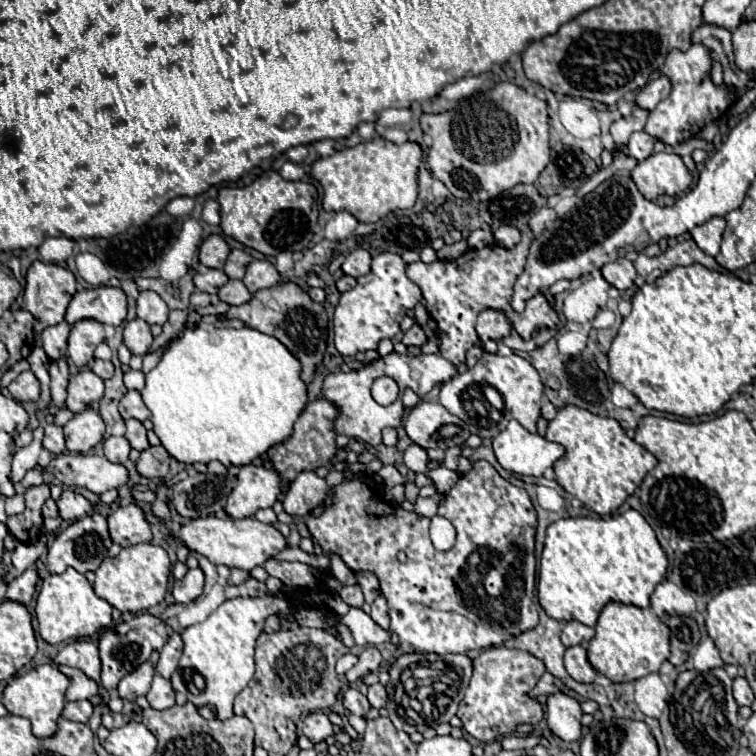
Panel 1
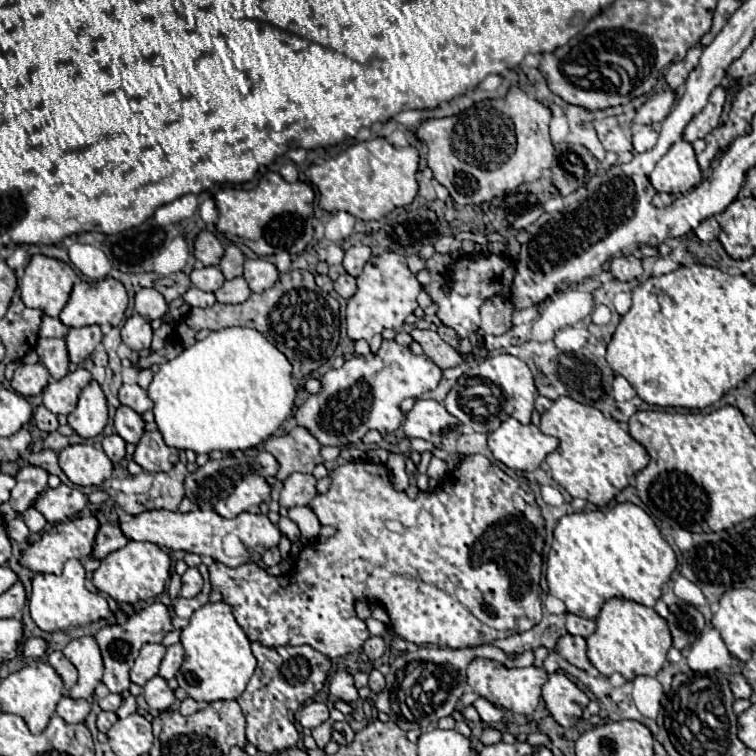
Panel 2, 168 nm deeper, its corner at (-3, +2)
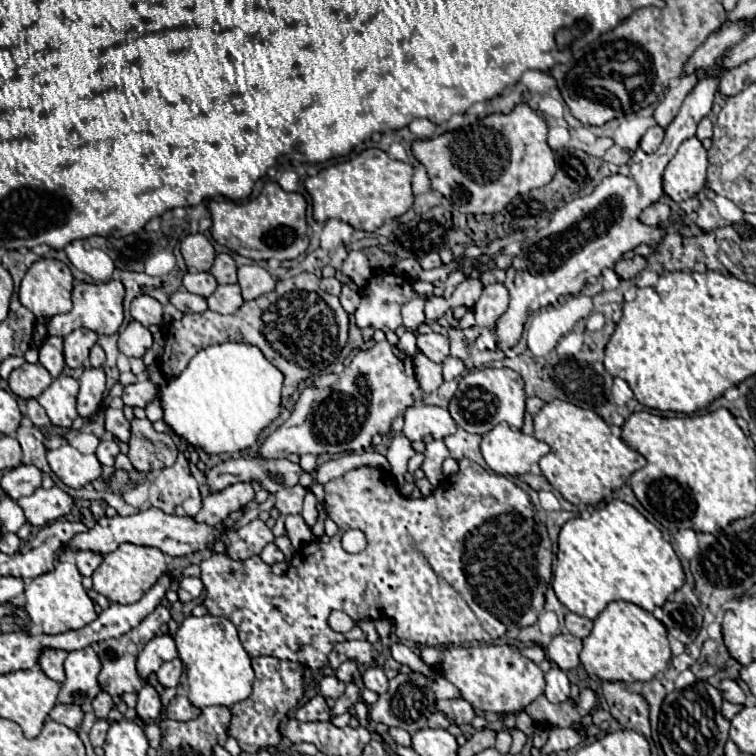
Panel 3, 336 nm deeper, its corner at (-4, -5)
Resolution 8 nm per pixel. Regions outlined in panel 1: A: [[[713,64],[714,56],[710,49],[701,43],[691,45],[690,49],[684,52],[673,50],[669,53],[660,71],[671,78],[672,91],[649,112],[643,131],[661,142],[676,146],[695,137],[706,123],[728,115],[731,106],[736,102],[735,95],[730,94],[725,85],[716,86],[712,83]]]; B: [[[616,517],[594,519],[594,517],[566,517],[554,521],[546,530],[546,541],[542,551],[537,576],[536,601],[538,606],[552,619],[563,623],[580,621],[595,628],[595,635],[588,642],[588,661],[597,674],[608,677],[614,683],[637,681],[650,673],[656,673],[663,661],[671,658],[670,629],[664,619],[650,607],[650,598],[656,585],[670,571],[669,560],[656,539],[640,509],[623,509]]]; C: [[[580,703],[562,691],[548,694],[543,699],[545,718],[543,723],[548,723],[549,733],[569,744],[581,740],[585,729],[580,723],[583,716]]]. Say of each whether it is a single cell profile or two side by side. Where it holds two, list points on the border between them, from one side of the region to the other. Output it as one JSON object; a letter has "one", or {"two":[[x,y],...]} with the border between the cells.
{"A":"one","B":{"two":[[649,608],[610,601],[599,612],[595,621],[595,627]]},"C":"one"}

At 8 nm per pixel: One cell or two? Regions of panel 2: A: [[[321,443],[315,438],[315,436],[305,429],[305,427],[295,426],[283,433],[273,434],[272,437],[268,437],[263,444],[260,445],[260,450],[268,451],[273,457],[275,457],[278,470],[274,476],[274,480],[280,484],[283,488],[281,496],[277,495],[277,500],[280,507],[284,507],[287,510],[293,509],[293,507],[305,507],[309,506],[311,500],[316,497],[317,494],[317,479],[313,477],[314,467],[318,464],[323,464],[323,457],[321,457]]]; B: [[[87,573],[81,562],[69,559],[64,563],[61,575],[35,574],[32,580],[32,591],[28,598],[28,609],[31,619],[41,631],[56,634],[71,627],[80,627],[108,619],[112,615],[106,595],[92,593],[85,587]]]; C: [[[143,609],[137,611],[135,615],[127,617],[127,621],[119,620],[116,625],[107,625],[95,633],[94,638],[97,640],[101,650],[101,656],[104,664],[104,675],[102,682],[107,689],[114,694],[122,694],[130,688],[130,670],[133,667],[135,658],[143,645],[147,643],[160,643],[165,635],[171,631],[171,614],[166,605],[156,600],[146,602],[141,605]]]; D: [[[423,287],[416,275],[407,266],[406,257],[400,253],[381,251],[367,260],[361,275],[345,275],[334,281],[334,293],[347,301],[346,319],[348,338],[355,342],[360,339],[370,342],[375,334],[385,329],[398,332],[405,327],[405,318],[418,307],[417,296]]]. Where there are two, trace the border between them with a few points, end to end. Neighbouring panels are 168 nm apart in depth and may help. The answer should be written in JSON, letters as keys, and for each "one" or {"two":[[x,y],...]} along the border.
{"A":{"two":[[311,474],[294,471],[281,484]]},"B":"one","C":"one","D":{"two":[[356,277],[356,288],[346,300]]}}

